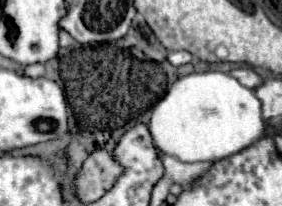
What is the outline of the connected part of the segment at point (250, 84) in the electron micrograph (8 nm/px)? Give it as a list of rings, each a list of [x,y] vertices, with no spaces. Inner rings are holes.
[[[233,68],[229,74],[233,78],[237,78],[247,88],[257,88],[263,82],[263,78],[255,70],[251,70],[251,68]]]

